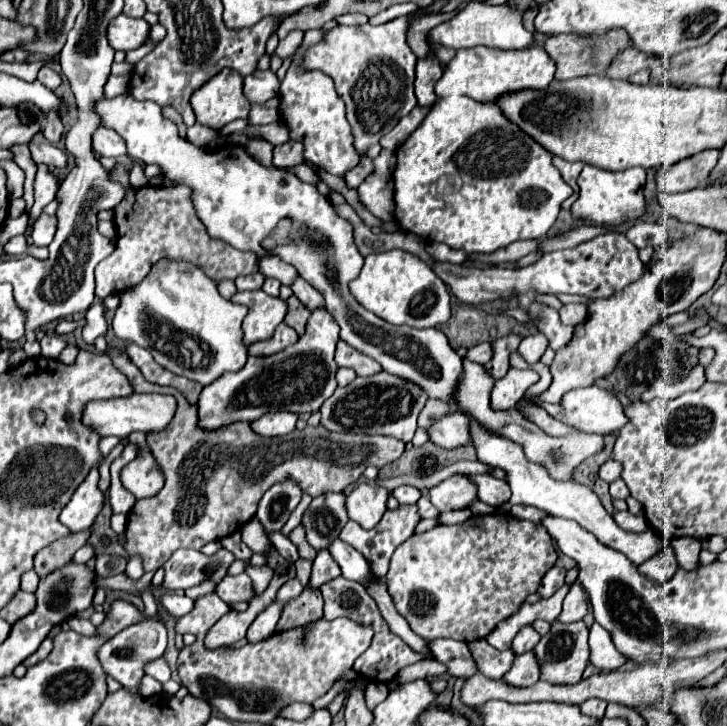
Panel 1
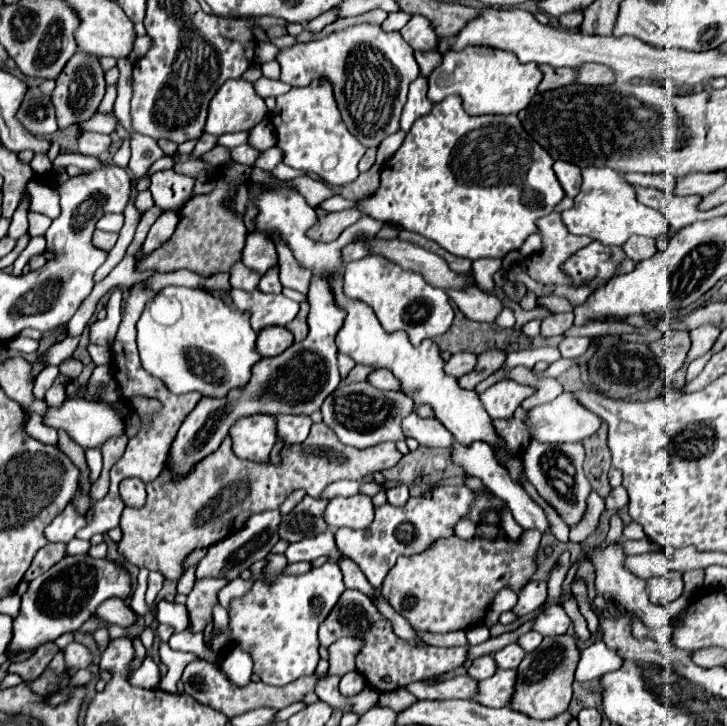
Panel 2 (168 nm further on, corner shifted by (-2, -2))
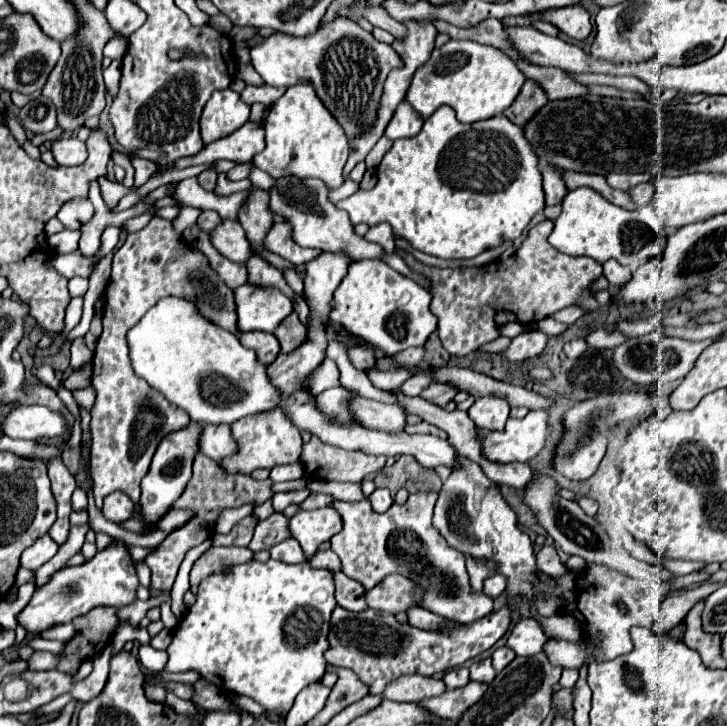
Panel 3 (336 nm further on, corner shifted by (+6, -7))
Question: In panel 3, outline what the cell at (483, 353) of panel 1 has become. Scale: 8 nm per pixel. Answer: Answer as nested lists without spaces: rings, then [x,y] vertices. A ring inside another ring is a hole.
[[[414,375],[414,377],[406,379],[406,381],[398,387],[398,391],[400,391],[402,395],[416,397],[416,395],[420,395],[420,393],[422,393],[422,389],[426,389],[430,383],[432,383],[430,375]]]

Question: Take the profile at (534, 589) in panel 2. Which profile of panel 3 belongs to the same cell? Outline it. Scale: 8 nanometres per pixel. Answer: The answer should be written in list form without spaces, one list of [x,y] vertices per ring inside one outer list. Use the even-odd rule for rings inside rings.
[[[336,607],[332,613],[332,629],[330,629],[330,649],[326,651],[326,661],[334,667],[352,669],[362,683],[370,687],[370,695],[380,695],[384,687],[410,673],[434,675],[444,673],[456,665],[474,659],[476,655],[490,649],[510,627],[512,609],[502,607],[500,611],[478,619],[476,623],[454,627],[450,633],[418,629],[410,623],[398,623],[394,615],[384,611],[364,609],[360,613],[346,611]]]

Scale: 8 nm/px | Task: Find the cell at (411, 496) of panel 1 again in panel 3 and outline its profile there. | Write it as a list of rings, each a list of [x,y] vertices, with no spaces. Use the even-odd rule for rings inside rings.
[[[376,489],[368,499],[372,503],[372,509],[378,513],[384,513],[392,505],[392,497],[390,497],[388,489]]]

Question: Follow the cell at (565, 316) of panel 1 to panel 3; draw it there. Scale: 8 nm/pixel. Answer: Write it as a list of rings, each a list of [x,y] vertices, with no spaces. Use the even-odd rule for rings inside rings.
[[[524,331],[522,335],[510,341],[510,347],[502,351],[502,357],[508,363],[522,363],[530,357],[536,357],[544,351],[548,337],[542,331]]]

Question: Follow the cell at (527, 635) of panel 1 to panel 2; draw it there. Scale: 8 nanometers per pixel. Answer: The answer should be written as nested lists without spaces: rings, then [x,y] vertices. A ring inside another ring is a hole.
[[[514,642],[514,644],[508,644],[506,648],[502,648],[500,652],[496,652],[494,660],[496,660],[498,668],[516,668],[524,660],[526,654],[528,652],[518,642]]]

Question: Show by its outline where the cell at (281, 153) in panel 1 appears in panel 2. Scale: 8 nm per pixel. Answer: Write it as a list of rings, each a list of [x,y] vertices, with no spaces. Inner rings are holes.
[[[272,146],[260,154],[260,158],[256,160],[256,166],[262,170],[274,170],[282,162],[282,154],[284,152],[278,146]]]

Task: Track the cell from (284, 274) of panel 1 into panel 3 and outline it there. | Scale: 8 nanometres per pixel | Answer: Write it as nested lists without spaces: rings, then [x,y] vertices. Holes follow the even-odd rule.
[[[222,219],[220,227],[216,227],[216,231],[210,235],[210,243],[224,257],[228,257],[236,263],[246,263],[248,257],[252,255],[248,239],[246,239],[240,223],[234,219]]]

